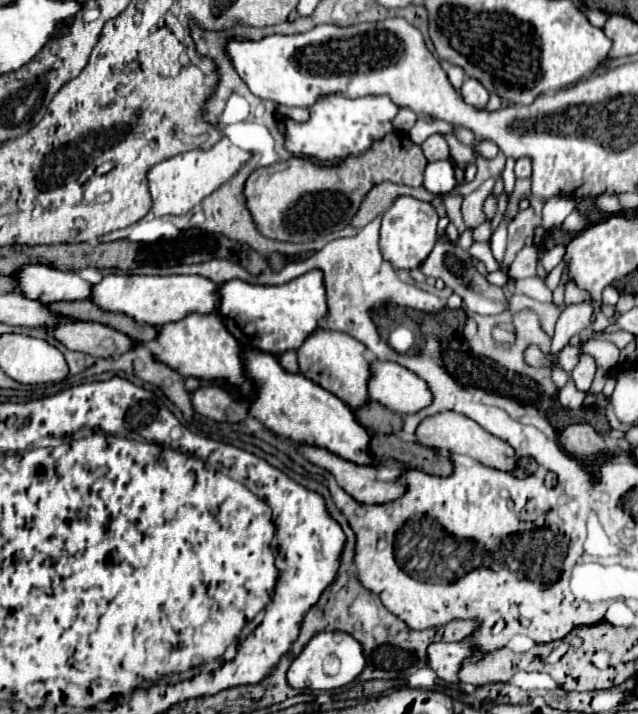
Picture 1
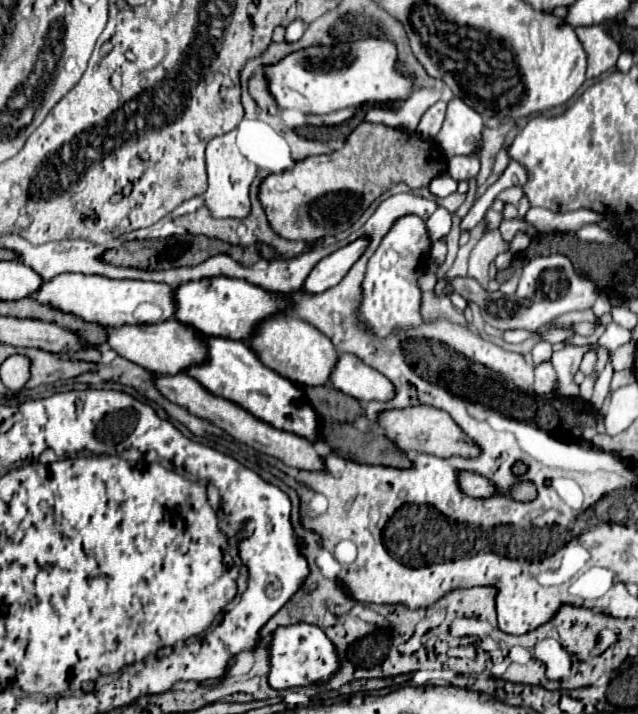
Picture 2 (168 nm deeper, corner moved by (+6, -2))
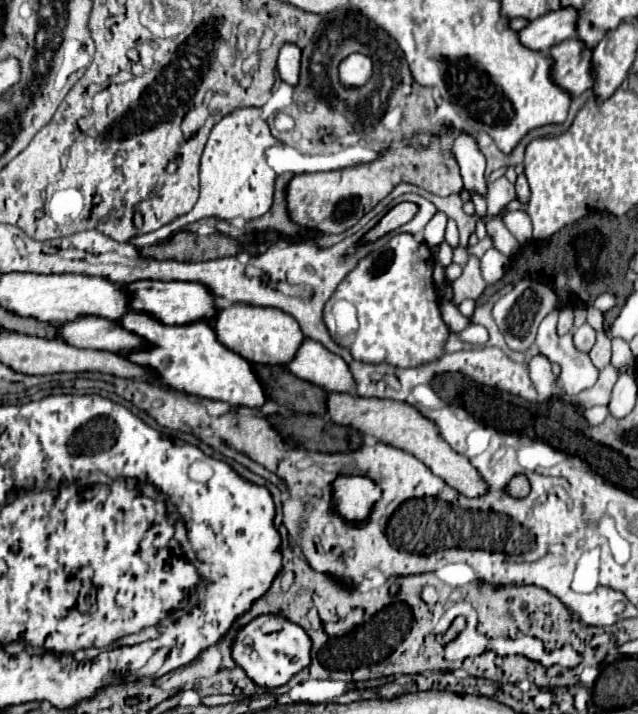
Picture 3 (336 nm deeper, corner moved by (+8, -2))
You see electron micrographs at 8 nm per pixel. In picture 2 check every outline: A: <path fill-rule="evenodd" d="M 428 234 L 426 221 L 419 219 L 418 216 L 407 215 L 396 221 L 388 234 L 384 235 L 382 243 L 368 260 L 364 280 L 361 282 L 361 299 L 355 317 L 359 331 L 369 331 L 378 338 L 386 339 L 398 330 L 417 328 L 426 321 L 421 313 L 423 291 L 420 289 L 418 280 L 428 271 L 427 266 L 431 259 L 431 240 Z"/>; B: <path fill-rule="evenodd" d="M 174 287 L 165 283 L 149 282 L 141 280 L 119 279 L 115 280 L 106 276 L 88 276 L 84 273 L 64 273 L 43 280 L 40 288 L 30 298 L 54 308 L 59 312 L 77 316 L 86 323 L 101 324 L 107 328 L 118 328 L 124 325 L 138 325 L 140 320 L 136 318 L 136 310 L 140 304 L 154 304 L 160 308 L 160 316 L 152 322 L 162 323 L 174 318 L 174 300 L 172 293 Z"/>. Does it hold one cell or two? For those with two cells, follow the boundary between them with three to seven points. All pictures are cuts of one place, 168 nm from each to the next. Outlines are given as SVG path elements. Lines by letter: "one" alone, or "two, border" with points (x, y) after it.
A: one
B: one

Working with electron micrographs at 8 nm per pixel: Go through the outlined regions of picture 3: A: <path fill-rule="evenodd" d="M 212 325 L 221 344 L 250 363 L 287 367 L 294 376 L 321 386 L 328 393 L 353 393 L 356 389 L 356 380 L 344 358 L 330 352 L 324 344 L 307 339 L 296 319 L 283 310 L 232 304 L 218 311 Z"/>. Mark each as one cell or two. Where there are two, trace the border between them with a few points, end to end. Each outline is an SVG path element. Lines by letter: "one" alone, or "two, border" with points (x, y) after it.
A: two, border (307, 339), (296, 350), (287, 367)

